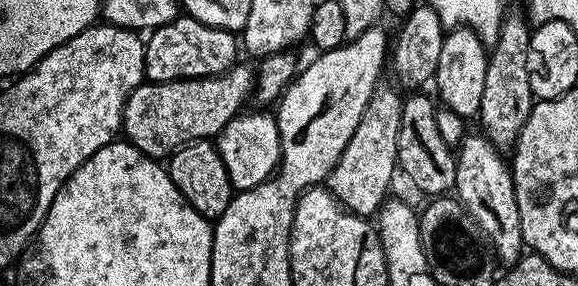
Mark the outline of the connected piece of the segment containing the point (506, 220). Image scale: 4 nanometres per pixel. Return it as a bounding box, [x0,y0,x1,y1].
[455,133,525,265]

